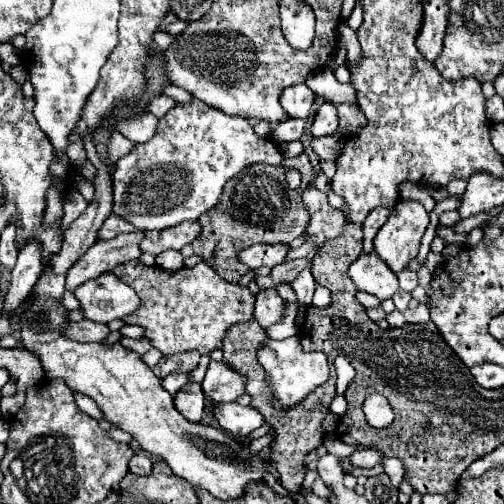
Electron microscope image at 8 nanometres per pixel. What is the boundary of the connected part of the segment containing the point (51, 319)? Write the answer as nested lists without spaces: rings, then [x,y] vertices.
[[[90,134],[83,138],[83,144],[87,158],[97,168],[95,200],[65,232],[61,250],[57,256],[51,256],[47,268],[33,286],[29,296],[31,306],[27,306],[17,320],[21,346],[39,356],[49,380],[61,378],[73,392],[93,398],[107,422],[129,432],[147,454],[159,456],[191,486],[203,488],[221,500],[237,500],[245,496],[245,488],[249,488],[249,484],[265,482],[263,476],[269,474],[269,460],[263,460],[259,454],[251,454],[249,444],[231,438],[219,428],[185,420],[185,416],[177,412],[173,396],[161,388],[161,378],[155,376],[153,368],[145,364],[137,352],[123,348],[119,342],[113,346],[77,344],[75,340],[61,336],[61,328],[69,324],[69,310],[61,304],[65,292],[65,274],[97,242],[97,232],[111,214],[113,204],[111,172],[105,168],[105,164],[101,164]]]

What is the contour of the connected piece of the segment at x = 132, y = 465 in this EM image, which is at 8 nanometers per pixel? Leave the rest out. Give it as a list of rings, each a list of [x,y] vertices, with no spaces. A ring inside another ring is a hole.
[[[135,454],[135,456],[131,458],[131,462],[129,462],[129,472],[139,474],[139,476],[147,476],[151,468],[153,468],[153,462],[151,462],[151,458],[145,456],[145,454]]]

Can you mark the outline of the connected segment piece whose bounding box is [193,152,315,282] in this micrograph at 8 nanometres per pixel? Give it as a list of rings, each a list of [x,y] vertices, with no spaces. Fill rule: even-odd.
[[[303,152],[295,158],[285,158],[281,168],[269,164],[253,164],[249,170],[241,170],[233,180],[225,184],[221,202],[209,212],[201,214],[201,234],[193,240],[195,254],[201,256],[223,280],[237,282],[249,270],[237,262],[237,252],[253,244],[293,244],[299,236],[305,234],[309,224],[309,212],[301,200],[301,192],[311,184],[315,170],[309,162],[309,156]],[[283,168],[295,168],[301,172],[301,188],[289,190],[285,184]]]

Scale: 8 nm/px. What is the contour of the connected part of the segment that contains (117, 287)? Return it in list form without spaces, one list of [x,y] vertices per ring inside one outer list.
[[[103,272],[101,276],[81,284],[73,294],[79,298],[85,318],[93,322],[107,324],[137,312],[141,306],[137,292],[123,284],[121,278],[113,276],[113,272]]]

